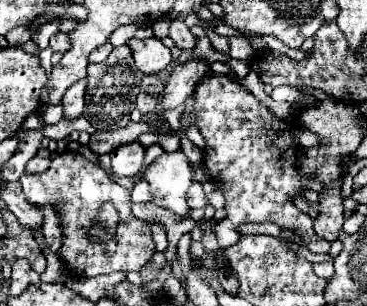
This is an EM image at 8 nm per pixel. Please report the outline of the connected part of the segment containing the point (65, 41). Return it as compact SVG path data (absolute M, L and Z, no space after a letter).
M56 33L56 35L50 39L50 47L52 47L52 51L66 53L66 49L70 49L70 37L68 37L66 33Z

